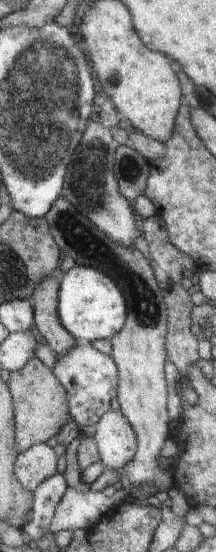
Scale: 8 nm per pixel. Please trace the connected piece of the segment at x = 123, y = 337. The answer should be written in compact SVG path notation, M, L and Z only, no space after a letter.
M58 197L55 204L51 206L50 212L45 217L48 220L48 226L51 234L55 237L59 248L63 250L65 256L70 256L77 265L92 267L98 269L104 274L115 280L119 289L123 291L123 297L126 299L126 320L119 333L114 334L109 339L112 343L111 357L114 359L114 366L118 368L118 400L121 406L121 413L131 422L133 429L137 434L138 450L133 459L124 466L129 475L133 487L146 482L156 482L170 488L170 476L158 468L156 456L160 454L166 436L169 436L168 430L168 410L166 410L166 378L164 378L164 362L166 362L166 306L162 300L162 291L158 288L159 282L154 278L152 269L144 255L136 247L125 247L110 238L108 233L101 231L94 223L89 222L89 218L84 216L78 210L72 210L72 204Z

